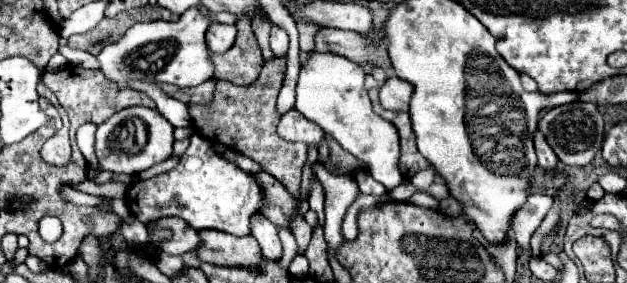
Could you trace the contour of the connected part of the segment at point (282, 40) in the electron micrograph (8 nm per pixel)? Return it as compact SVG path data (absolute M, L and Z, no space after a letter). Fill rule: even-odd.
M272 27L272 33L270 33L270 47L274 51L276 57L286 57L288 53L288 35L284 29L280 27Z

